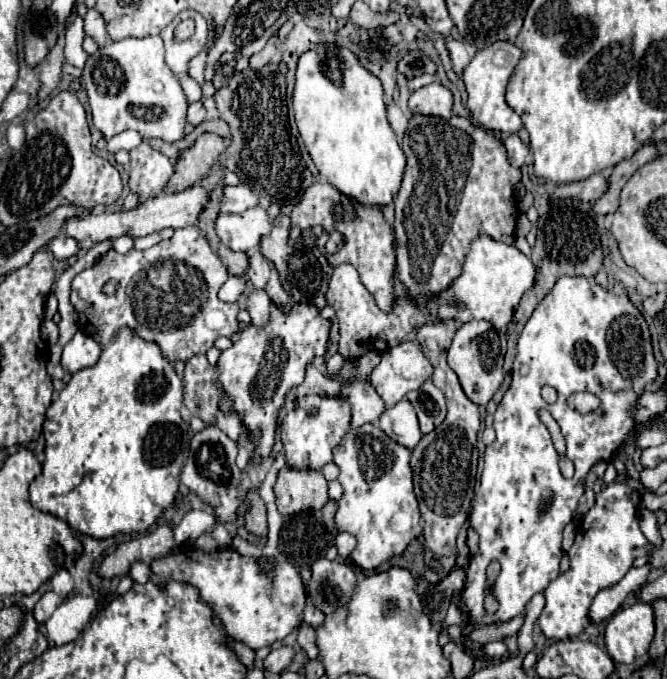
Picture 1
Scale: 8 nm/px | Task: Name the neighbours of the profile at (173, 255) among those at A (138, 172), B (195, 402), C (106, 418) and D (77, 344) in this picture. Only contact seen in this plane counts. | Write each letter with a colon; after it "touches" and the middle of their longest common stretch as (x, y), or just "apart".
A: apart
B: touches (195, 355)
C: touches (143, 339)
D: touches (91, 336)

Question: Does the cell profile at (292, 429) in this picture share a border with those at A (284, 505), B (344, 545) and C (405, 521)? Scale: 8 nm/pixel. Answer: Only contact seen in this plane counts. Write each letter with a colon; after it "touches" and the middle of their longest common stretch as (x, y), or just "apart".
A: touches (303, 468)
B: apart
C: touches (339, 443)

